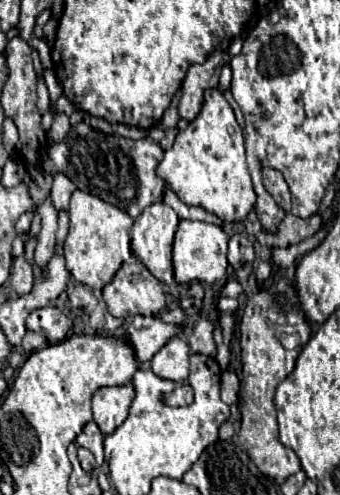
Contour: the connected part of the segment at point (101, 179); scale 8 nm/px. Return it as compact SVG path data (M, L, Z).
M80 122L60 144L50 144L46 148L42 168L52 176L58 172L66 174L82 192L102 198L104 202L128 212L136 220L146 206L160 202L164 196L166 184L154 172L162 156L164 150L150 138L128 140L120 136L108 136Z

